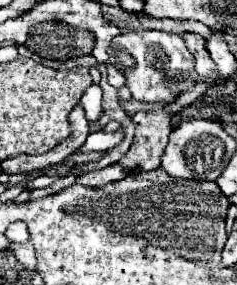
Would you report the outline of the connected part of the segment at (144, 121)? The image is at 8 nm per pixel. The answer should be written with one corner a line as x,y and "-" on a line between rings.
163,106
155,110
141,110
133,116
135,140
131,144
131,150
121,158
121,166
129,174
159,168
161,154
173,130
173,116
175,112
169,112

